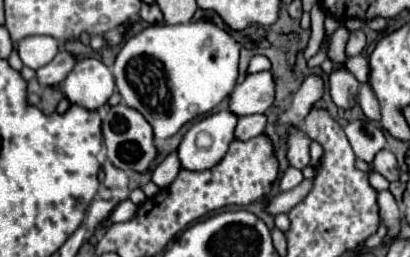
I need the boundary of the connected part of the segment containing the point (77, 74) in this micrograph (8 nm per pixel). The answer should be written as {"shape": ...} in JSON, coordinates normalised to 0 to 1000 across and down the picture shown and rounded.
{"shape":[[[234,226],[195,233],[156,311],[156,374],[210,428],[244,428],[278,358],[278,296]]]}

